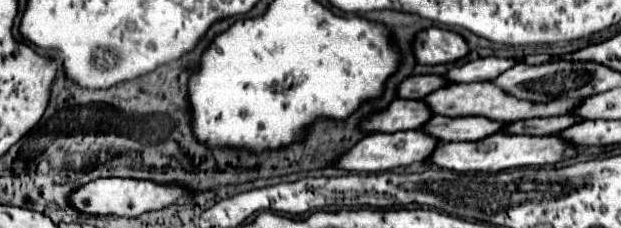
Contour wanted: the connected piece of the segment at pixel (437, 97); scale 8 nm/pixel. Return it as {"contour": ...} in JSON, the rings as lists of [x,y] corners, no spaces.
{"contour":[[[489,81],[483,83],[451,83],[447,87],[441,87],[429,95],[423,97],[423,103],[427,103],[429,111],[433,115],[445,115],[445,117],[471,117],[471,115],[479,115],[479,117],[487,117],[493,121],[501,121],[501,123],[513,123],[513,121],[521,121],[521,119],[531,119],[531,117],[551,117],[551,115],[565,115],[571,107],[575,107],[575,103],[581,103],[583,99],[557,99],[551,103],[527,103],[521,99],[515,99],[513,95],[501,93],[499,87],[491,85]]]}

